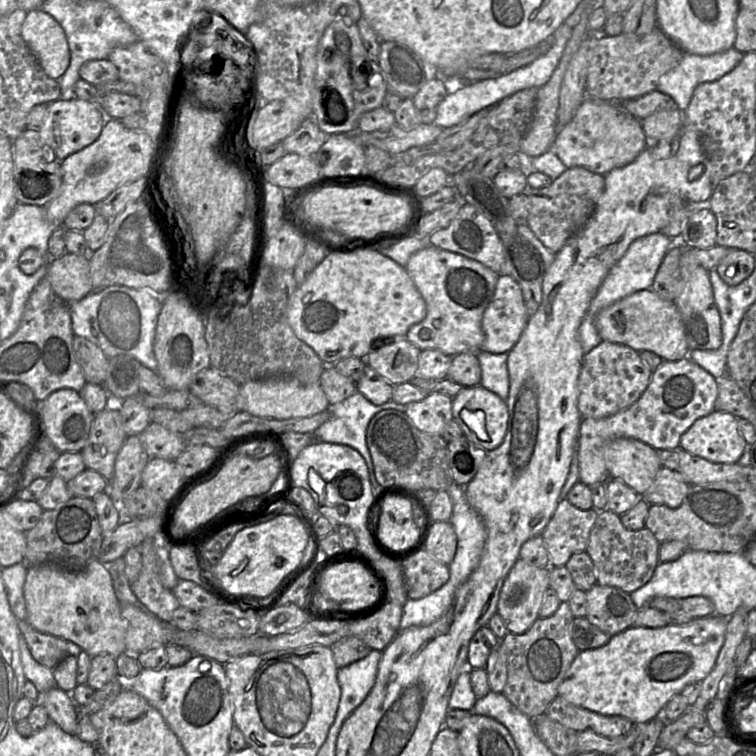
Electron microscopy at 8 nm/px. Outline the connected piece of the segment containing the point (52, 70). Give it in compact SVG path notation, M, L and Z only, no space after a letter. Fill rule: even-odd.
M41 9L27 12L21 35L45 74L58 80L70 64L70 50L60 24Z

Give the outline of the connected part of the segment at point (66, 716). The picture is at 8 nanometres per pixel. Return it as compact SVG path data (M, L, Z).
M58 687L41 694L41 703L50 721L56 723L65 733L77 736L78 706L74 703L71 693Z

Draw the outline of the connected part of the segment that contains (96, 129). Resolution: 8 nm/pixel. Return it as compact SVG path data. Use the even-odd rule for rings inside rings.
M79 98L58 99L49 104L47 114L38 131L44 144L51 148L55 157L62 162L71 154L82 150L99 138L105 123L108 121L107 115L106 112L102 113L94 104Z

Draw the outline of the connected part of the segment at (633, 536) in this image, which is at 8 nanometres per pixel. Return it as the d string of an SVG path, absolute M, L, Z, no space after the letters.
M605 509L599 511L585 551L594 564L596 584L631 593L652 578L659 563L659 547L660 543L648 528L629 530L623 526L619 515Z

